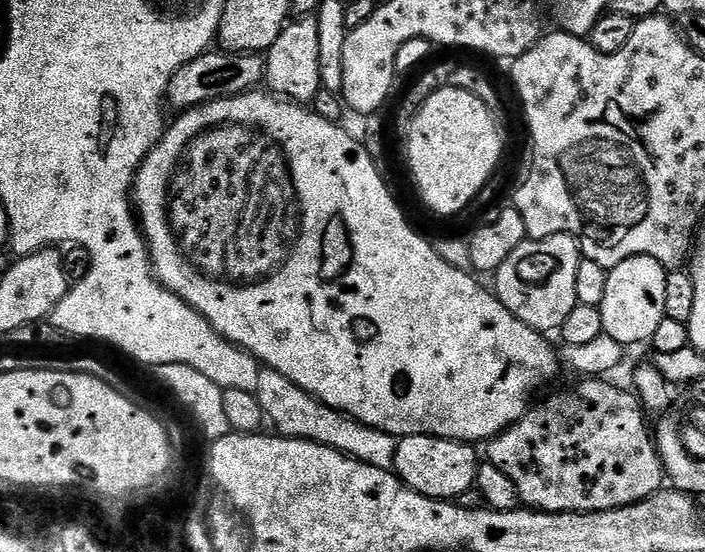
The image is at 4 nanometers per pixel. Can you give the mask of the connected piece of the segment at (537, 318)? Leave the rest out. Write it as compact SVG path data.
M561 234L541 240L526 238L495 272L496 297L514 318L526 322L526 326L541 334L555 333L577 304L574 285L581 259L580 246L572 236Z

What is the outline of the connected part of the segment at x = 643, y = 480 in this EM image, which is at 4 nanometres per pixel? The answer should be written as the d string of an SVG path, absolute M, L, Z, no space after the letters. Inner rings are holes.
M584 378L579 382L581 384L577 388L572 388L569 392L560 392L557 396L542 401L540 405L537 403L529 407L521 420L514 422L506 431L499 432L492 440L487 441L487 463L498 466L498 470L502 470L510 477L510 482L514 482L514 490L518 490L518 498L525 509L538 512L609 512L615 508L625 508L642 502L665 487L664 463L661 462L660 454L656 451L656 442L650 431L650 424L648 428L647 422L649 421L646 419L639 395L632 390L627 392L626 389L619 388L616 384L607 384L609 381L604 378Z

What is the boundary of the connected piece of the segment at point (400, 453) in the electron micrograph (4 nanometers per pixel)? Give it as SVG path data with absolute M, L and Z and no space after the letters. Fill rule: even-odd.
M401 436L396 442L392 468L410 490L426 498L455 502L475 485L482 463L481 457L476 457L476 450L463 440L447 440L437 436Z

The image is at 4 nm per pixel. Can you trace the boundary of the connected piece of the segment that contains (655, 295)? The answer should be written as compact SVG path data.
M631 256L618 262L606 278L606 295L599 307L604 335L625 346L651 341L666 316L667 277L666 269L649 256Z

